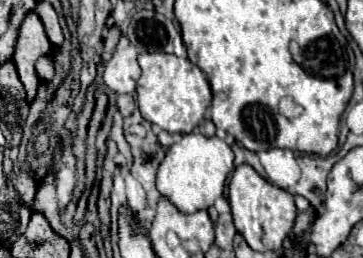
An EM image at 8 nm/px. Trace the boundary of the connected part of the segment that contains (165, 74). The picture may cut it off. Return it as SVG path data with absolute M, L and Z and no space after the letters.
M144 52L138 56L138 64L142 68L142 76L136 88L136 102L142 116L170 134L192 132L204 118L212 100L212 90L204 72L188 58L178 58L166 52Z

